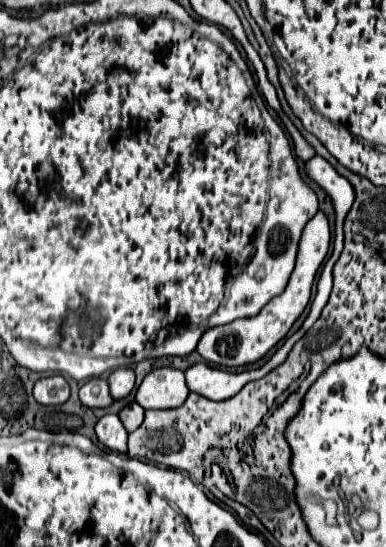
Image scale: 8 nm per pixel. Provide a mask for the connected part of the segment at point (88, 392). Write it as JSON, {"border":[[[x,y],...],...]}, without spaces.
{"border":[[[91,378],[87,384],[79,390],[79,400],[87,408],[107,408],[113,404],[113,398],[109,394],[109,386],[105,378]]]}

